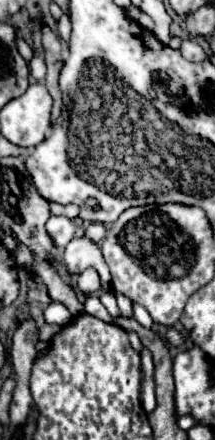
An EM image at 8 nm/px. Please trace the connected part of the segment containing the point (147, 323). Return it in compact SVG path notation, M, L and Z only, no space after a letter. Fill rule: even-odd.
M133 303L133 317L135 317L143 327L147 327L147 329L153 325L153 319L149 317L147 309L145 309L143 305L139 305L139 303Z

